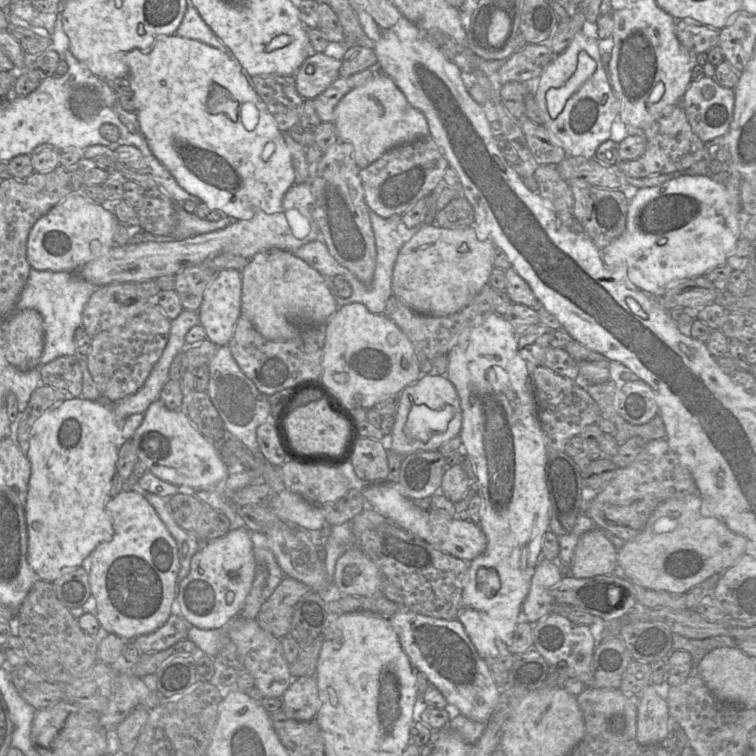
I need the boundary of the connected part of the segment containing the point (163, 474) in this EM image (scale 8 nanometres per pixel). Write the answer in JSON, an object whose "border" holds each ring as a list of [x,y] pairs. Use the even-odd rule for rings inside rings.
{"border":[[[160,399],[151,403],[144,412],[142,424],[136,429],[131,442],[138,460],[162,481],[193,490],[211,490],[228,476],[228,468],[219,448],[207,440],[192,424],[183,410],[171,411]]]}

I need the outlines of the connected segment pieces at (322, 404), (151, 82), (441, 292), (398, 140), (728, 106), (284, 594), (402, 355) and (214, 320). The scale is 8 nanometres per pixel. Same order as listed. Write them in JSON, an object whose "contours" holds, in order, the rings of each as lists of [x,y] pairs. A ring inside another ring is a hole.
{"contours":[[[[324,399],[309,402],[294,408],[286,420],[287,434],[291,446],[304,453],[338,455],[347,436],[347,422],[333,413]]],[[[177,34],[158,36],[146,49],[134,49],[126,54],[129,67],[129,78],[136,103],[136,114],[142,133],[144,134],[154,156],[173,175],[177,183],[188,193],[200,198],[211,210],[218,210],[236,220],[249,220],[257,212],[274,214],[281,210],[285,193],[294,185],[295,172],[290,151],[285,143],[283,133],[279,130],[273,116],[265,103],[254,90],[250,78],[243,71],[236,59],[226,53],[198,40],[183,38]],[[244,103],[253,103],[259,112],[259,121],[254,130],[248,131],[242,123],[241,108]]],[[[433,224],[424,225],[413,235],[413,237],[410,240],[404,242],[403,246],[399,251],[392,273],[393,295],[399,298],[411,309],[422,314],[427,314],[432,316],[447,316],[453,314],[462,309],[464,306],[466,306],[482,290],[482,288],[486,284],[488,284],[491,271],[494,267],[493,266],[494,247],[495,245],[491,239],[489,238],[485,240],[478,239],[477,232],[474,226],[444,228]]],[[[385,73],[373,76],[372,79],[367,81],[364,85],[362,85],[360,87],[357,87],[357,88],[354,88],[350,92],[348,92],[339,101],[339,103],[335,107],[335,109],[334,109],[334,117],[333,117],[333,122],[332,123],[335,126],[336,133],[337,133],[339,141],[350,143],[353,146],[353,148],[354,148],[354,160],[355,160],[357,166],[360,169],[369,166],[374,161],[379,159],[385,152],[387,152],[388,150],[390,150],[391,148],[393,148],[395,146],[405,144],[405,143],[410,143],[410,142],[413,142],[415,140],[418,140],[418,139],[429,136],[428,122],[427,122],[425,116],[423,115],[423,113],[421,111],[415,109],[414,107],[412,107],[409,104],[406,97],[400,91],[400,89],[396,86],[394,81]]],[[[704,76],[692,80],[679,102],[693,132],[703,142],[725,135],[734,111],[734,89],[719,85]]],[[[284,576],[273,594],[265,600],[256,618],[259,626],[277,639],[289,634],[293,609],[297,601],[310,591],[310,587]]],[[[362,303],[340,306],[326,322],[322,374],[318,378],[349,409],[370,409],[389,396],[399,394],[422,375],[414,347],[406,334],[384,314],[374,314]]],[[[222,269],[206,288],[198,310],[199,324],[217,346],[228,345],[241,317],[241,271]]]]}

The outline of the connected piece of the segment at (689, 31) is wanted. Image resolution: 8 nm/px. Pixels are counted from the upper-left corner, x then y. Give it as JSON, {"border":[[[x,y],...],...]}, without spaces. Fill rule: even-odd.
{"border":[[[676,20],[675,32],[680,43],[695,54],[707,53],[719,43],[719,29],[710,25],[692,25]]]}

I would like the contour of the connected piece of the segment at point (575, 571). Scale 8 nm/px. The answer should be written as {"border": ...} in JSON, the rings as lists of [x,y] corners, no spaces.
{"border":[[[598,528],[585,532],[578,540],[574,550],[570,574],[577,578],[591,578],[596,575],[614,574],[617,572],[617,551],[612,543],[605,537],[606,530]]]}

